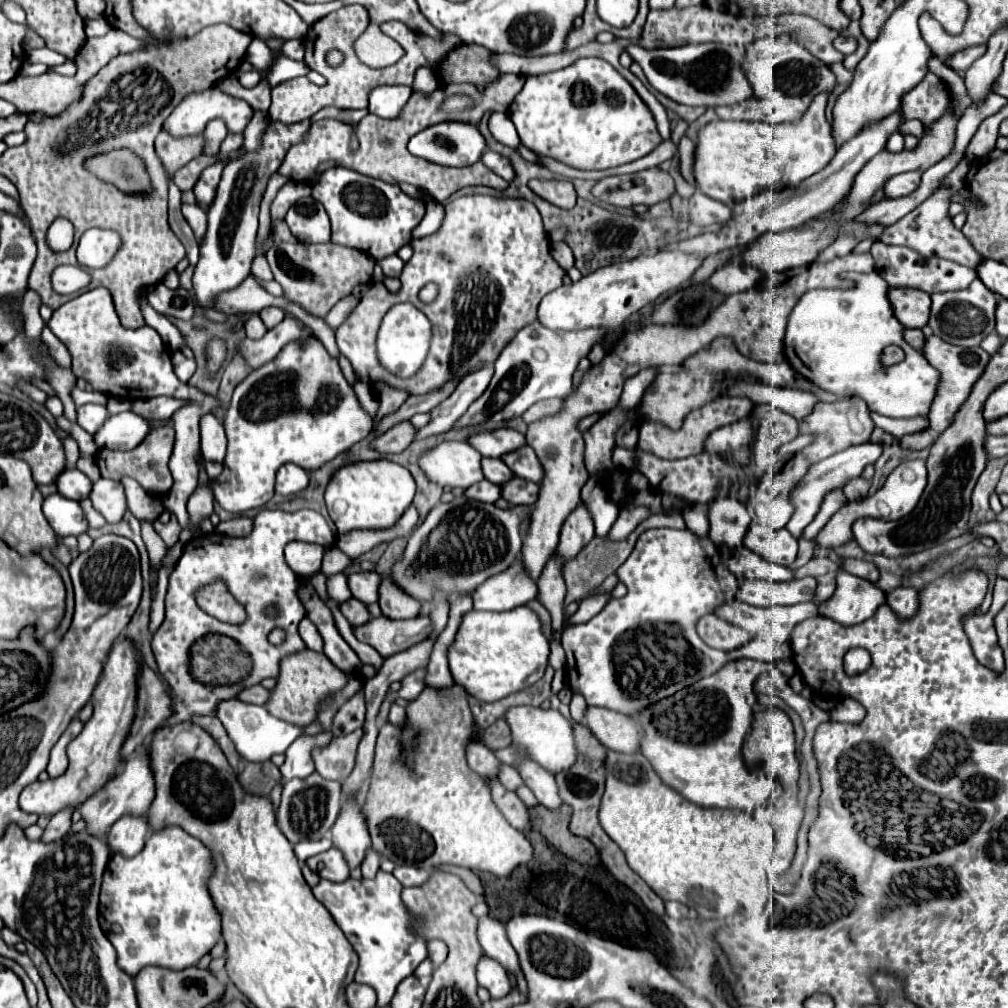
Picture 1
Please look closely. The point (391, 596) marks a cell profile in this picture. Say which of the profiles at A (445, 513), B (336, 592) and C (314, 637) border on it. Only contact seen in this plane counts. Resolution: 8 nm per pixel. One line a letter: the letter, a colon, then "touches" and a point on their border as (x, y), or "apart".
A: touches (404, 589)
B: apart
C: apart

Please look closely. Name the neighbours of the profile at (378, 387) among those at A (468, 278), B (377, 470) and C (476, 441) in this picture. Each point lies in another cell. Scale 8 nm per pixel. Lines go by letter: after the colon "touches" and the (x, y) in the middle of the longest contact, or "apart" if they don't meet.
A: touches (390, 385)
B: apart
C: apart

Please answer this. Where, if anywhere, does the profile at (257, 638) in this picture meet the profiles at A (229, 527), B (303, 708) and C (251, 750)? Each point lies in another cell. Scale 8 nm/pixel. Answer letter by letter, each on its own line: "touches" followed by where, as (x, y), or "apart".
A: touches (236, 536)
B: touches (287, 656)
C: touches (221, 700)

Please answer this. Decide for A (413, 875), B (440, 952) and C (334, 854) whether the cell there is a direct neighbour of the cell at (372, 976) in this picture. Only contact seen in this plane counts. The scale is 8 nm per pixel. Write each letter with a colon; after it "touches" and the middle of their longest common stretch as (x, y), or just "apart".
A: touches (396, 879)
B: touches (426, 950)
C: touches (334, 881)

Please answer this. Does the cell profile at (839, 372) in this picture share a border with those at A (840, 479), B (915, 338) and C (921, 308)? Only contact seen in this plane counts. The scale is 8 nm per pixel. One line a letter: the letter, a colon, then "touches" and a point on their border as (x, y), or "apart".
A: apart
B: touches (907, 342)
C: touches (892, 309)

